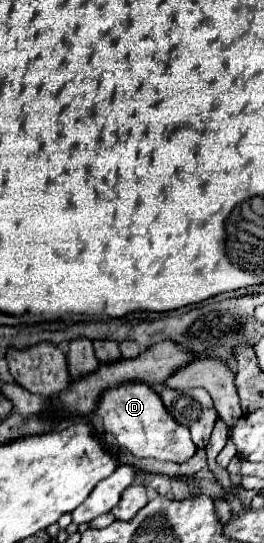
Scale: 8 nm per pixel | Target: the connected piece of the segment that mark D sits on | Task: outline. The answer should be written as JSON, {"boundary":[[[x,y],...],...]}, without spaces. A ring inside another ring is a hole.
{"boundary":[[[124,383],[104,391],[96,403],[94,415],[102,421],[108,437],[114,439],[122,451],[128,451],[138,459],[152,457],[160,461],[184,463],[198,451],[188,435],[188,429],[180,429],[180,425],[164,409],[158,393],[148,383]]]}

